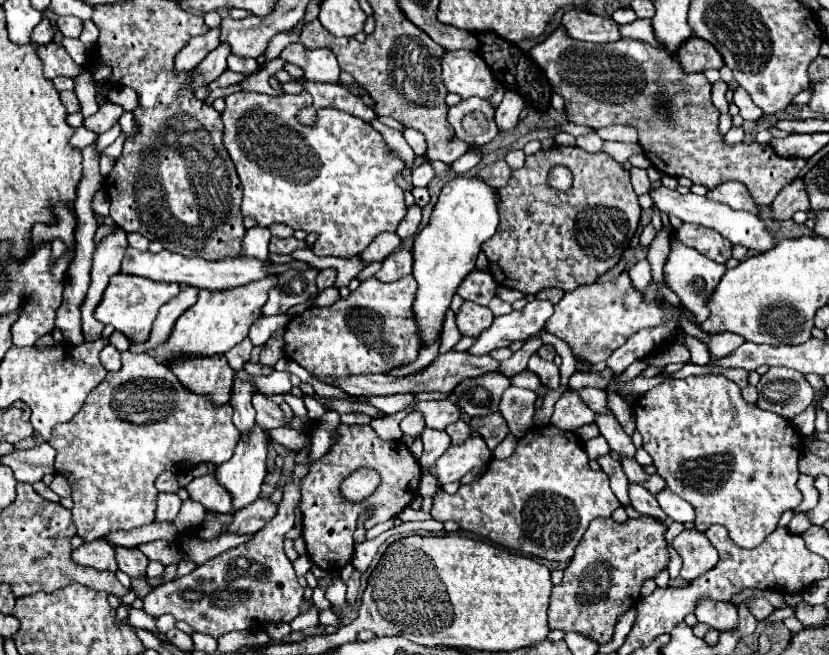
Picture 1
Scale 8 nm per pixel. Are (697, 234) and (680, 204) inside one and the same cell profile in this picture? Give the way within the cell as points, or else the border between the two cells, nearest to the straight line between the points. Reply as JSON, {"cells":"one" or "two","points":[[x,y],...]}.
{"cells":"two","points":[[683,222],[704,225],[705,227],[714,229],[715,231],[718,231],[721,235],[723,235],[725,239],[731,241],[731,243],[734,245]]}

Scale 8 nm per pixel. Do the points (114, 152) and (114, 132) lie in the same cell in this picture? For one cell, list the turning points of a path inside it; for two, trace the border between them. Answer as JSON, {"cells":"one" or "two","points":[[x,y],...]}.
{"cells":"two","points":[[102,154],[104,149],[110,147],[111,144],[113,144],[115,140],[119,137],[119,135],[122,133]]}

